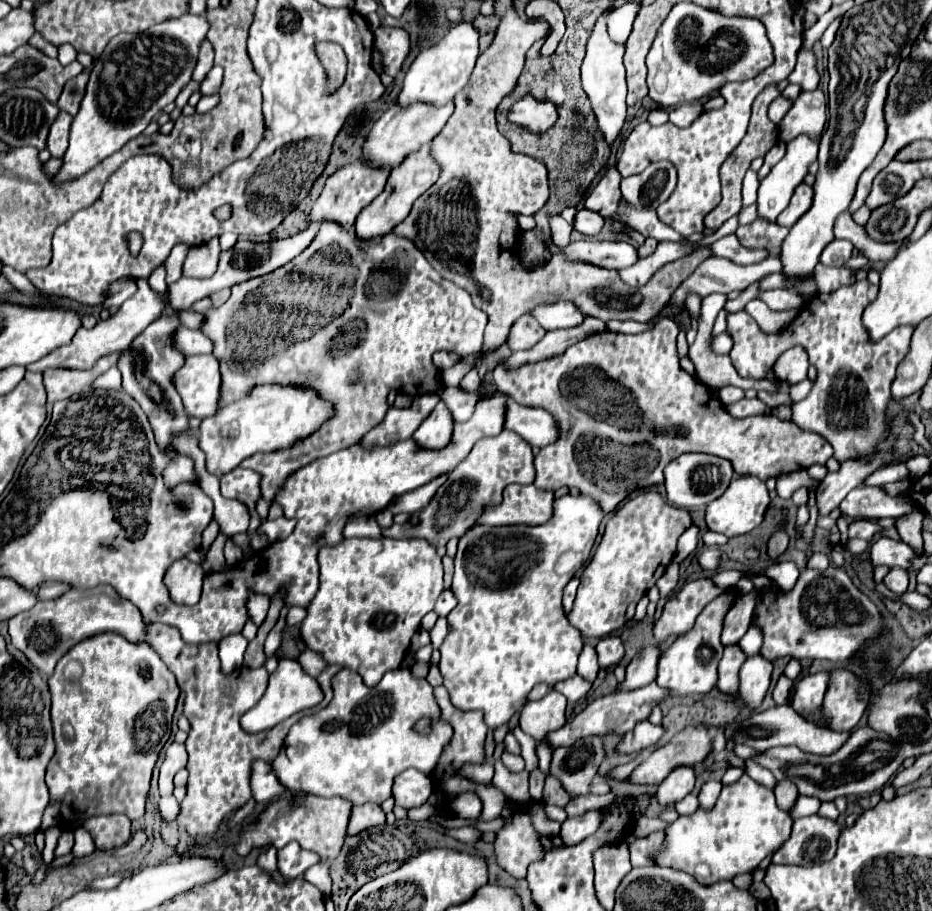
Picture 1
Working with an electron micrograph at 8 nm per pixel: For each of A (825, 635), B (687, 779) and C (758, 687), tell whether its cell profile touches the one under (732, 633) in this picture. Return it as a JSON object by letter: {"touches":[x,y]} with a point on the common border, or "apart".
{"A":{"touches":[754,608]},"B":"apart","C":"apart"}

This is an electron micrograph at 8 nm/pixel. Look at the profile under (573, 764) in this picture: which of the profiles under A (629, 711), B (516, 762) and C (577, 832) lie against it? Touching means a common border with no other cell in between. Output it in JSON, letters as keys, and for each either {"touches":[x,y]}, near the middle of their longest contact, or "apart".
{"A":{"touches":[577,741]},"B":"apart","C":"apart"}

